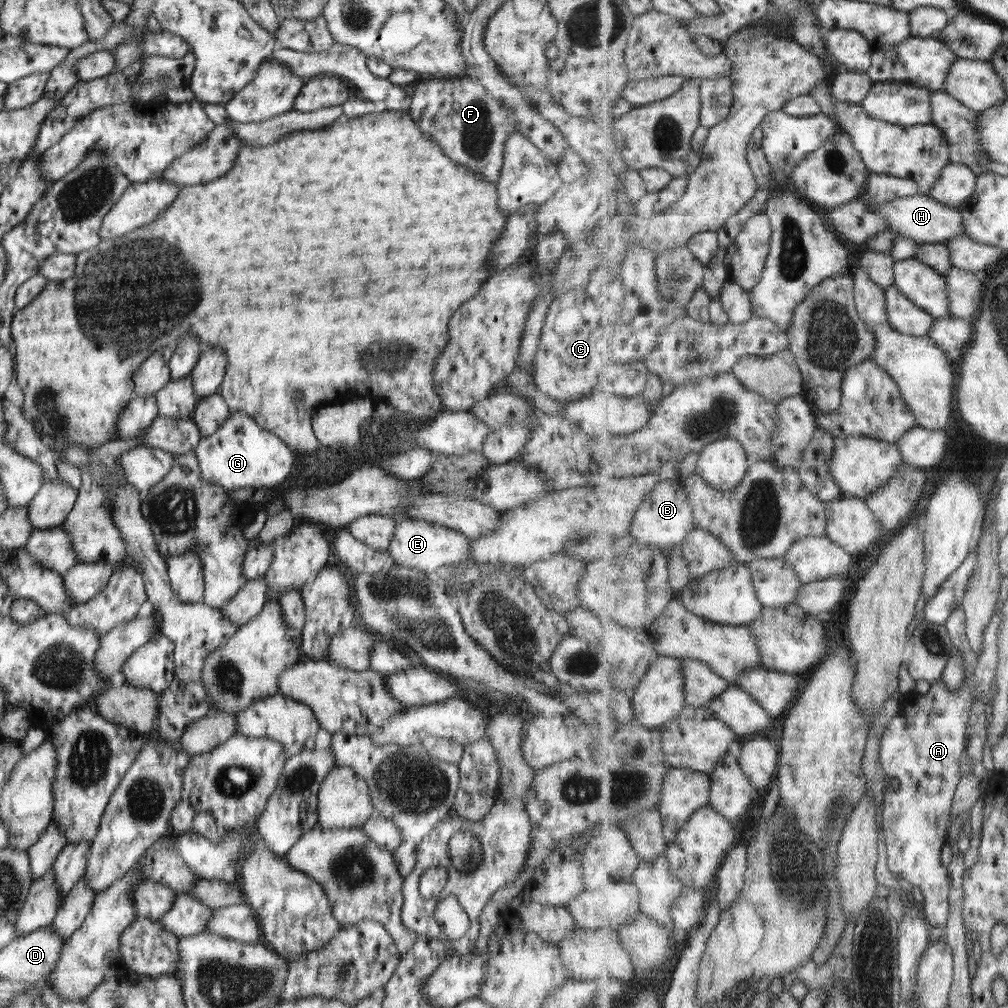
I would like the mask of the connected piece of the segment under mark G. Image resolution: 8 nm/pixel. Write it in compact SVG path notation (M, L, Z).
M231 411L229 417L209 437L201 437L194 453L198 459L199 476L225 490L253 487L257 493L288 480L296 464L298 450L286 446L281 438L263 429L248 413Z

